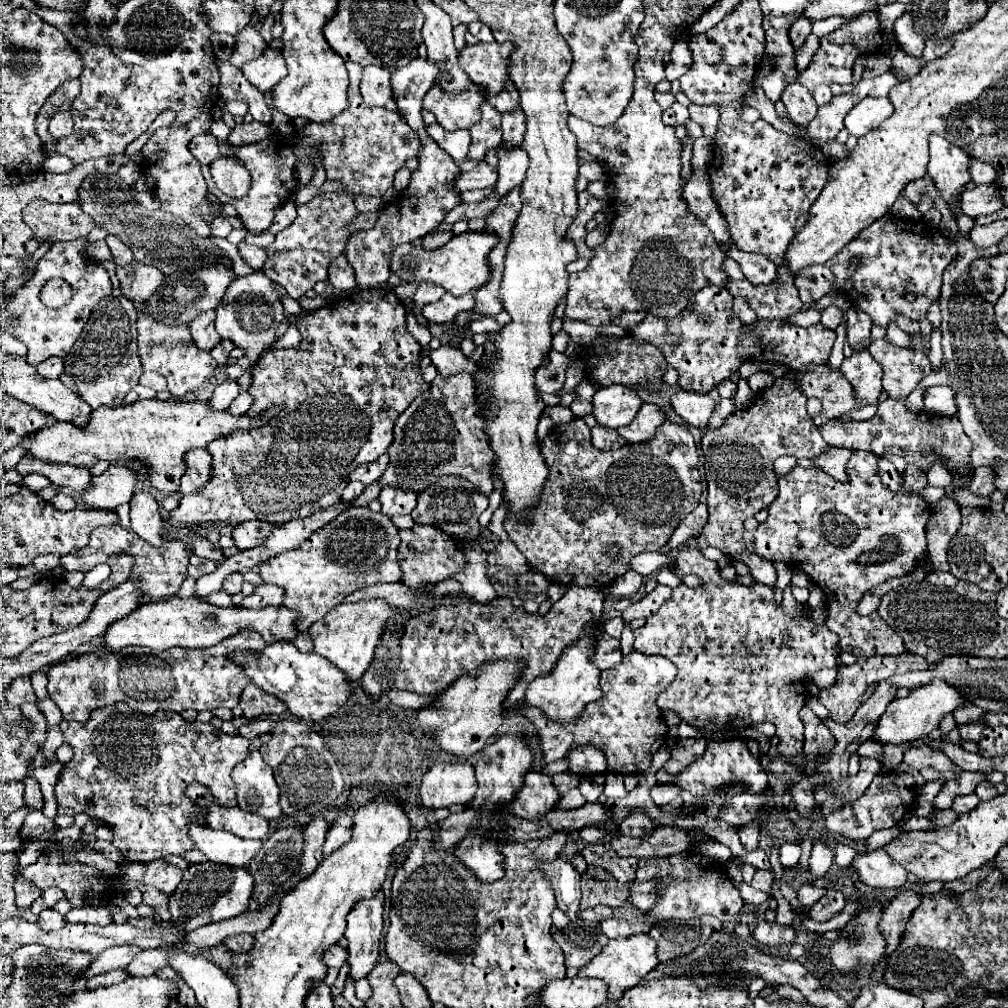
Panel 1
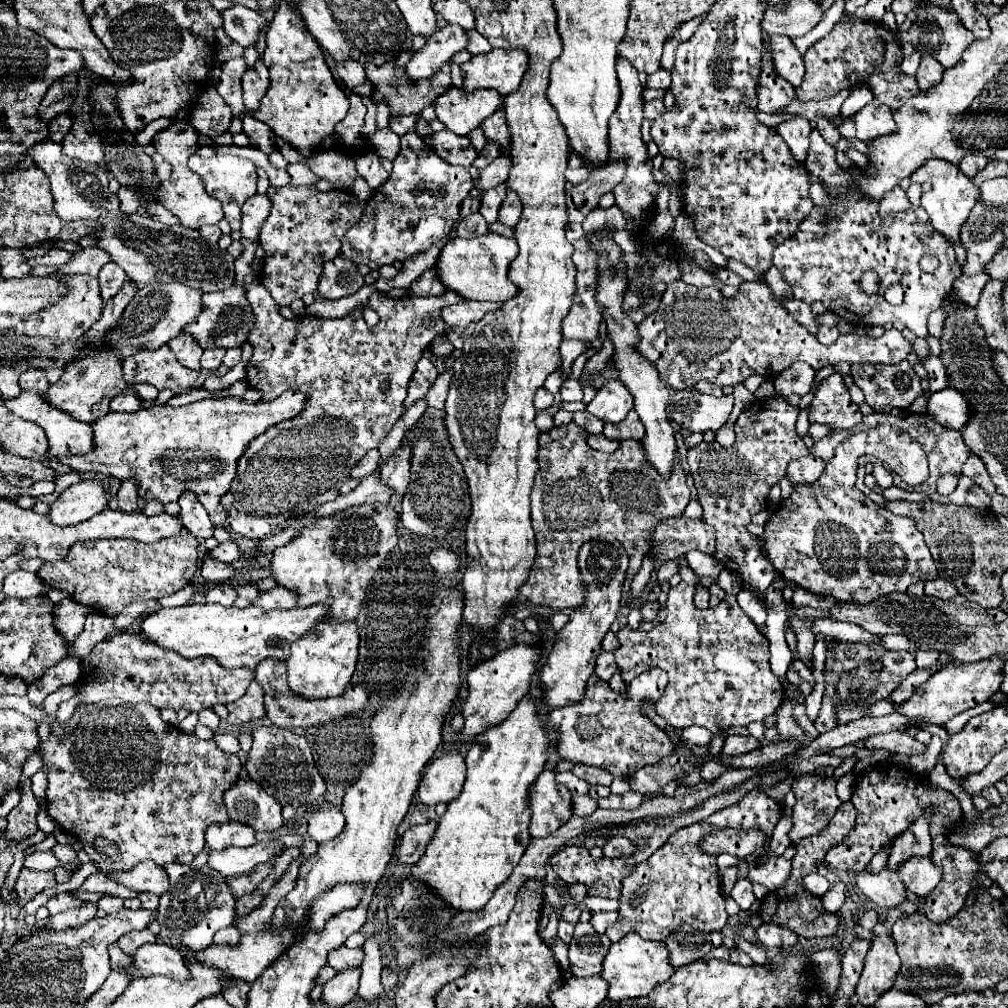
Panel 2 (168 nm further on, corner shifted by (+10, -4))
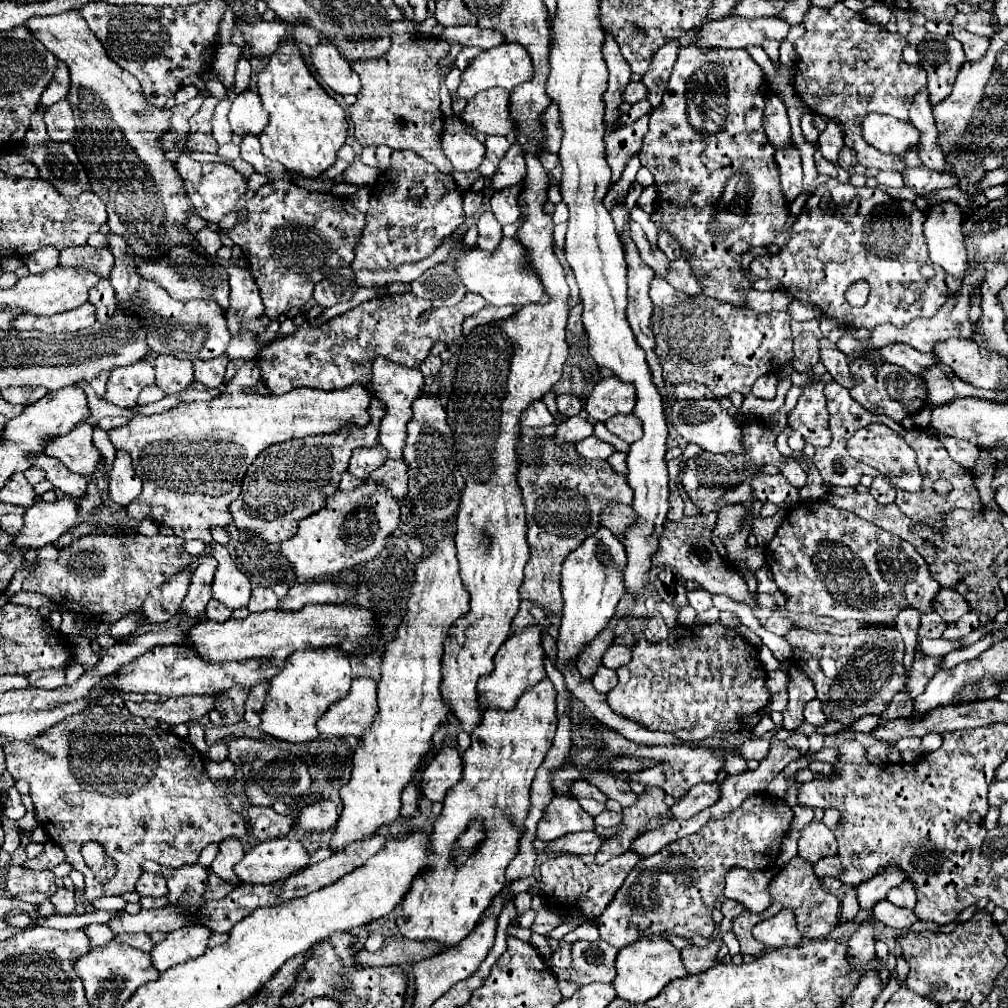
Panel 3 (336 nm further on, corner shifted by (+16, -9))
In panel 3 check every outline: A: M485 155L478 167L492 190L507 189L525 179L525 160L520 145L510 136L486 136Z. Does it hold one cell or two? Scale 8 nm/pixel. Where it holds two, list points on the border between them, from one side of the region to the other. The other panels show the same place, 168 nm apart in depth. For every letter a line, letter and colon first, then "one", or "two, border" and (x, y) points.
A: two, border (512, 141), (499, 160), (489, 179)

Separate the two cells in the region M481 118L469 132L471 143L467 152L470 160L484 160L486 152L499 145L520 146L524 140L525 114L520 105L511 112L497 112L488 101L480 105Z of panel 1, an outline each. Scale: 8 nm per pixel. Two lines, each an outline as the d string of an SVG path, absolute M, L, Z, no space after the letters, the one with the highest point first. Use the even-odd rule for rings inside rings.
M488 101L480 105L481 118L469 132L471 143L467 152L470 160L484 160L486 152L502 143L501 112L497 112Z
M520 105L515 111L501 113L502 143L504 147L520 146L524 140L525 114Z

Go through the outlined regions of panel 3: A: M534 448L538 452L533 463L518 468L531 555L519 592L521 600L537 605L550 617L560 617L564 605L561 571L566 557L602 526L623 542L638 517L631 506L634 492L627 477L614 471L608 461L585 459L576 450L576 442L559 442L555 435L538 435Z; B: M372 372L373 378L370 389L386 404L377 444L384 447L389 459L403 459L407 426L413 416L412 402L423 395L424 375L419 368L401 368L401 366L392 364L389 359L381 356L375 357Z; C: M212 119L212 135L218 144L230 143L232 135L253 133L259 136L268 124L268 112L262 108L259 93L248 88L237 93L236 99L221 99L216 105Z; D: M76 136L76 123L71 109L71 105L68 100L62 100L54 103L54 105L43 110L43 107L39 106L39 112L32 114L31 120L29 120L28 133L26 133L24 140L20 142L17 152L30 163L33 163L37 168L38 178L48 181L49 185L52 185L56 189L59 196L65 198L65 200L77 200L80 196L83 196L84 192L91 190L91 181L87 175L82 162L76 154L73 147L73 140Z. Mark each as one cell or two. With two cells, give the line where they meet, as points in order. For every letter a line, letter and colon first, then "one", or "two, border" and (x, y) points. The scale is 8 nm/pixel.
A: two, border (630, 506), (622, 503), (609, 503), (600, 516), (599, 522), (602, 525)
B: one
C: two, border (232, 102), (228, 109), (227, 118), (233, 132)
D: two, border (43, 110), (42, 117), (47, 136), (56, 142), (72, 142)

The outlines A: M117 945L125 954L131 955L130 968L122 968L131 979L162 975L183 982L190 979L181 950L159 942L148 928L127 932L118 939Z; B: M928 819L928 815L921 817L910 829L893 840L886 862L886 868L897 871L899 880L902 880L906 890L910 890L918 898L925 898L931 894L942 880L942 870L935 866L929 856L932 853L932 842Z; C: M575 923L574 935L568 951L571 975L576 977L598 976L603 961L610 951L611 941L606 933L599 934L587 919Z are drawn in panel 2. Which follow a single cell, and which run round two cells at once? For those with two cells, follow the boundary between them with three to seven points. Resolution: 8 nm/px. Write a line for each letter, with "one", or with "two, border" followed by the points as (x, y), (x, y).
A: two, border (158, 941), (146, 942), (140, 945), (133, 955)
B: two, border (928, 856), (911, 856), (897, 870)
C: one

